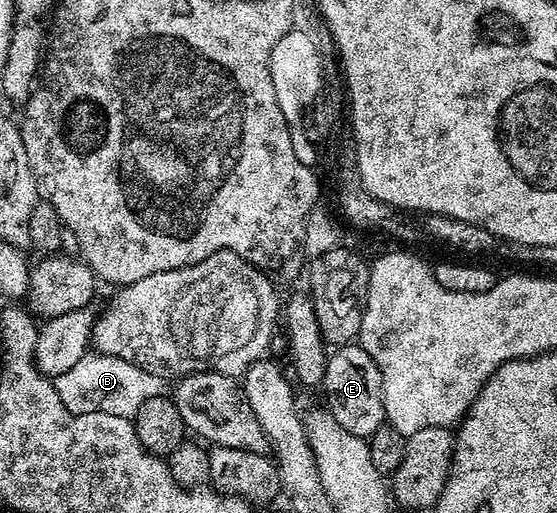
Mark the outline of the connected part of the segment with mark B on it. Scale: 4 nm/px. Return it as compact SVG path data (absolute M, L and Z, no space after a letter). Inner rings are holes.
M87 352L65 369L52 381L60 400L73 414L102 410L114 416L133 419L144 400L161 396L166 390L159 373L140 369L138 365L111 354Z

